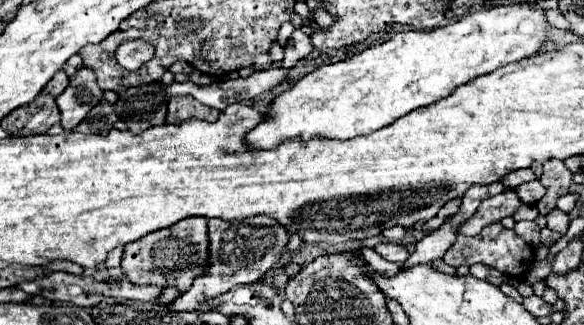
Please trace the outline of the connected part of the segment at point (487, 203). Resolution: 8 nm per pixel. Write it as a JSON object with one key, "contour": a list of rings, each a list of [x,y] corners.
{"contour":[[[504,190],[498,196],[486,198],[480,208],[476,210],[476,214],[472,218],[468,218],[462,226],[460,226],[460,234],[464,236],[474,236],[478,234],[484,226],[494,224],[494,222],[502,222],[508,216],[514,216],[514,212],[522,206],[522,202],[518,200],[518,194],[514,190]]]}

